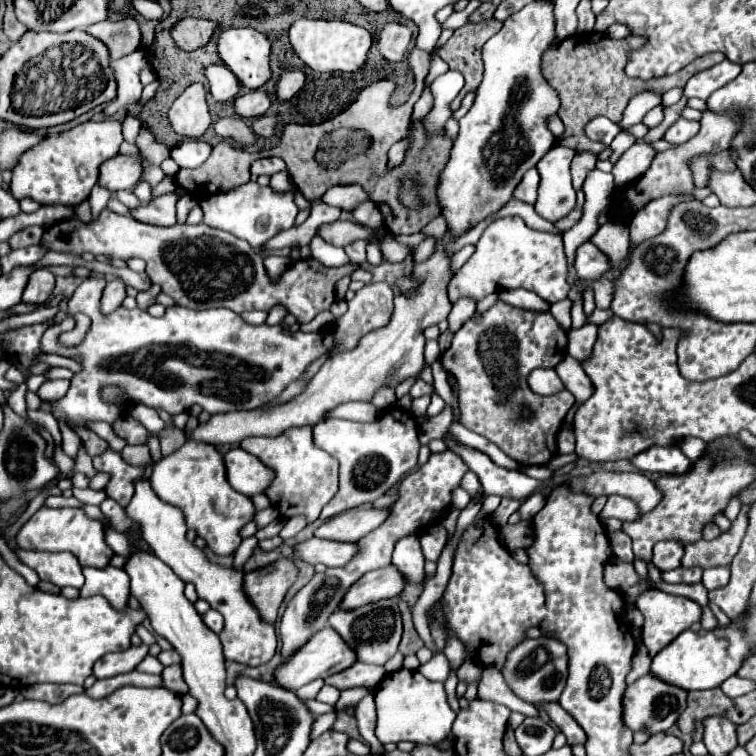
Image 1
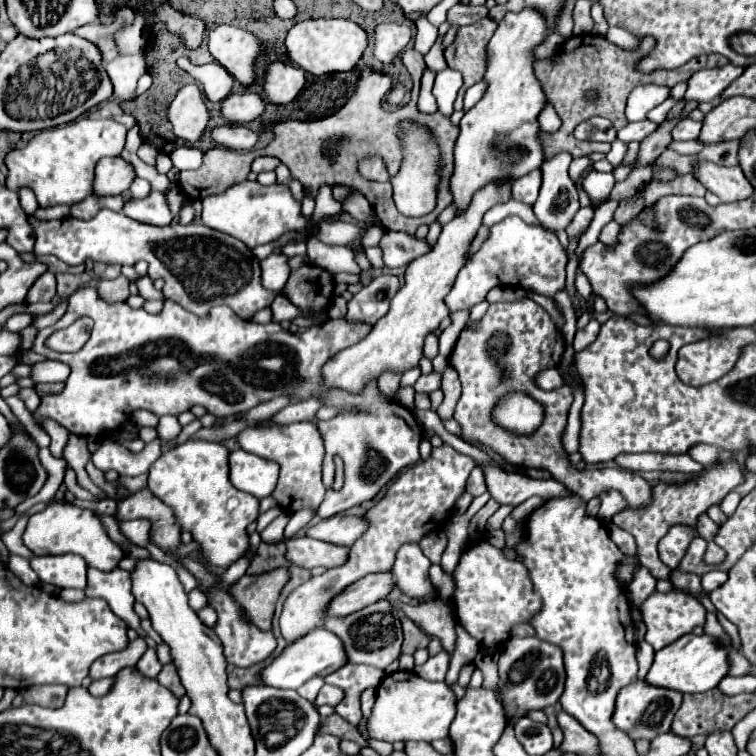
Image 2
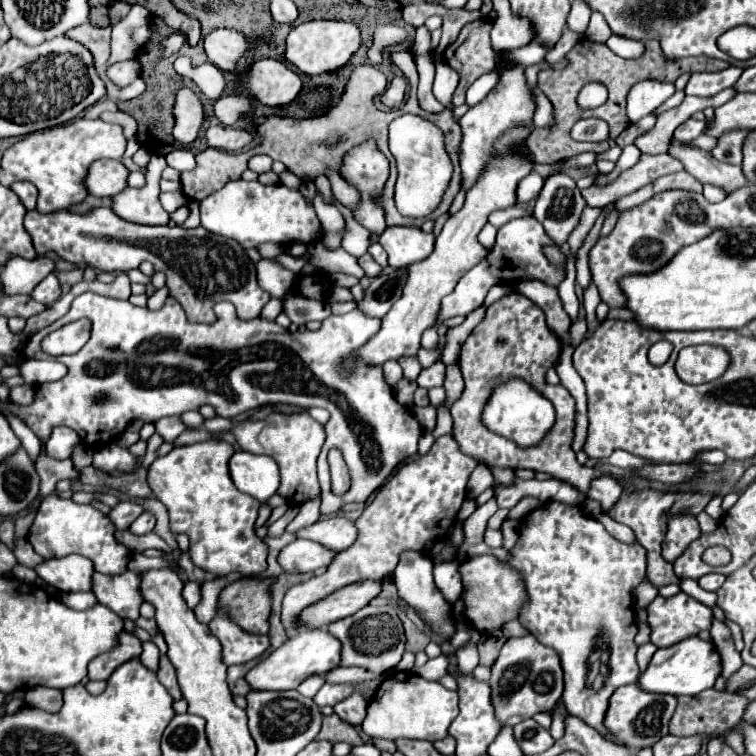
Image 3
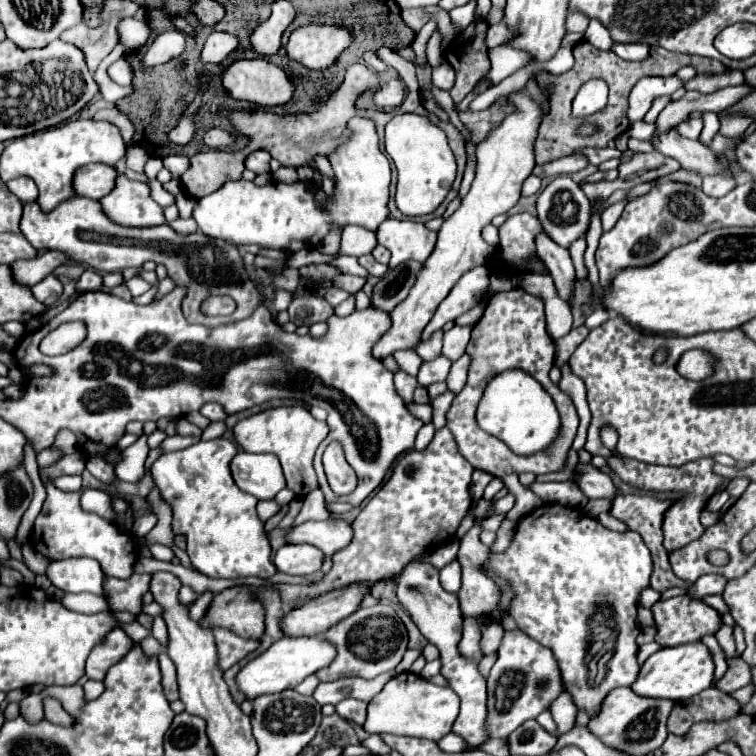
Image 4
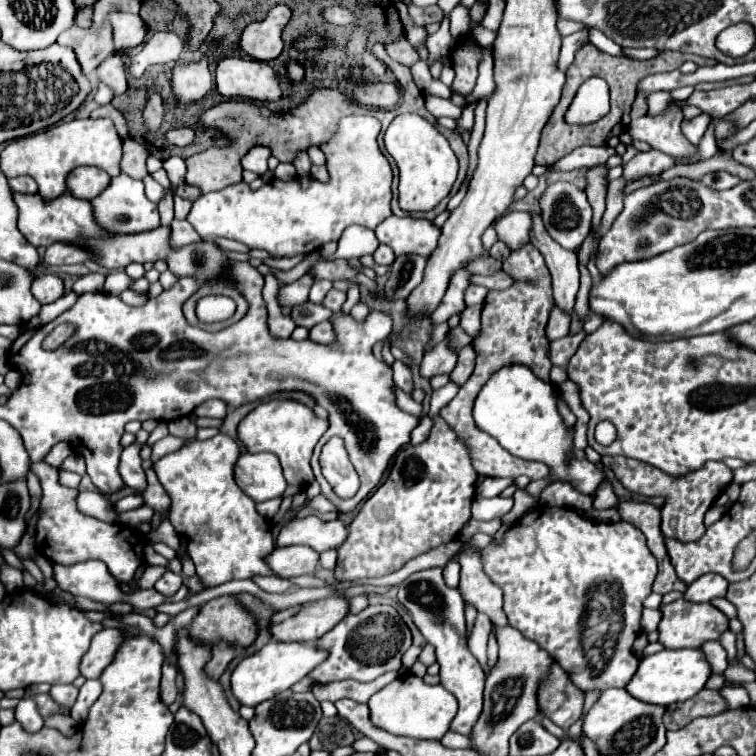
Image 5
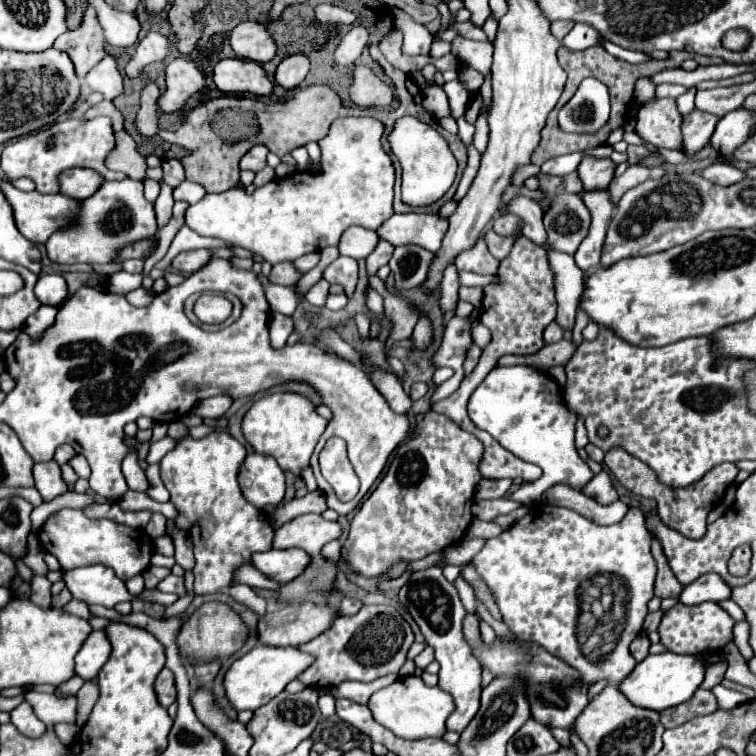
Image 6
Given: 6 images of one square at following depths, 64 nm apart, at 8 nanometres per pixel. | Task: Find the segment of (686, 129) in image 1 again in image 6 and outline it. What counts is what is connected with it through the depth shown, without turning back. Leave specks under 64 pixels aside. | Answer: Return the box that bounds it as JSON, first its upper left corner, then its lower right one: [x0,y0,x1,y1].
[682,110,718,156]

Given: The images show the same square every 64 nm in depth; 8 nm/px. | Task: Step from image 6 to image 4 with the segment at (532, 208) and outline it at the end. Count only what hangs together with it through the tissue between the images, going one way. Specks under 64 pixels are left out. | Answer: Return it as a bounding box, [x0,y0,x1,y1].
[536,232,576,302]

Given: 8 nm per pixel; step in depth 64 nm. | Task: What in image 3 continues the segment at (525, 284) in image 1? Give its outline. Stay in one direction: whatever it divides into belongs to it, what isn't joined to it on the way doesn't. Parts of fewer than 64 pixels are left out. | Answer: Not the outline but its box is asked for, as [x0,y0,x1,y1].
[422,216,564,348]

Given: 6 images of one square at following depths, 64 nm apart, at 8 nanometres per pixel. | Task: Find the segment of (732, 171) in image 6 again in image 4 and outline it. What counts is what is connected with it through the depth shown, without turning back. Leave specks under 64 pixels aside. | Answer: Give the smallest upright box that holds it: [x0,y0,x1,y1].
[702,174,736,198]

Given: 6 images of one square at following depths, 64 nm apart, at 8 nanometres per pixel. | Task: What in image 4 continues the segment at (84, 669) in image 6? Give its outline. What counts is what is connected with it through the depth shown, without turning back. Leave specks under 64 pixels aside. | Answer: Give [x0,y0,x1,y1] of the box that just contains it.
[86,628,134,680]

